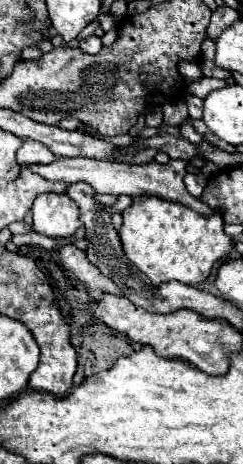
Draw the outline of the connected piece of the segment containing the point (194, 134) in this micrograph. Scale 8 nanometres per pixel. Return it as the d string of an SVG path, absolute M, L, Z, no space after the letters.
M186 119L181 125L181 135L189 140L194 146L199 146L203 141L202 136L194 129L194 127Z

